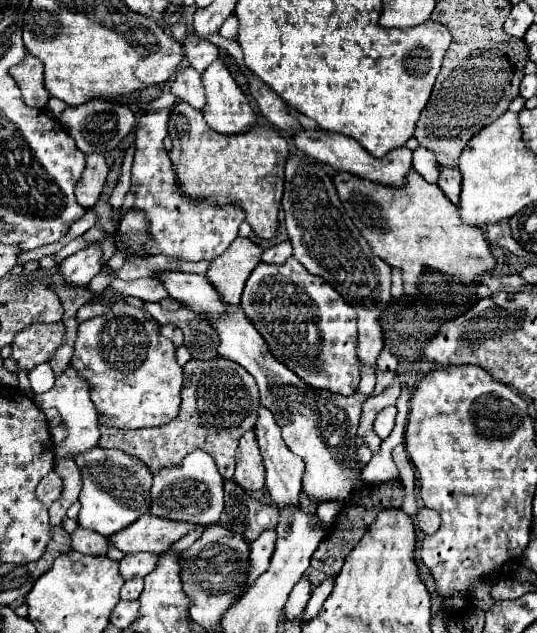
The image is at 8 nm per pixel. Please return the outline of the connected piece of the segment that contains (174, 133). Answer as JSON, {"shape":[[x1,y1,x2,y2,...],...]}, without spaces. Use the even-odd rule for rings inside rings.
{"shape":[[177,102,169,116,169,136,173,140,173,150,169,152,171,162,177,170,177,180,183,186,185,194,193,194,193,198,215,198,217,202,239,202,245,210,247,222,251,224,253,232,259,238,271,238,277,230,277,214,283,196,283,176,285,176,285,162,289,156,289,146,283,134,269,126,255,124,247,132,241,134,219,134,209,128,203,118,201,110,195,110,187,102]]}

